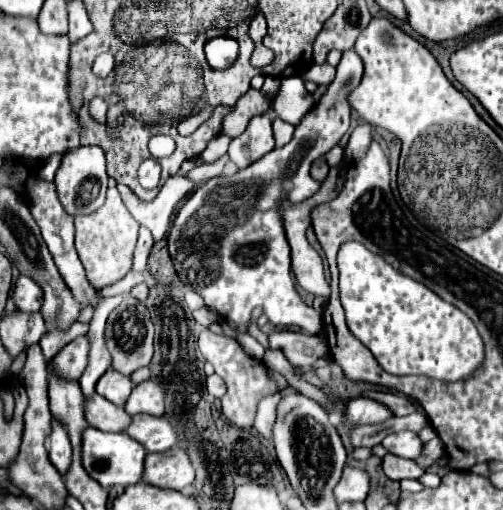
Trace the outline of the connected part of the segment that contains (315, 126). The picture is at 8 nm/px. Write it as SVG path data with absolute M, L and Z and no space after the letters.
M355 50L343 52L335 80L297 124L289 144L271 150L233 176L207 180L185 200L175 216L167 244L179 278L203 296L207 308L237 324L239 332L245 330L249 314L257 306L275 326L297 326L311 334L323 328L321 314L307 306L295 290L289 244L275 202L277 198L301 202L321 188L321 182L311 178L311 162L337 146L349 130L351 106L347 98L361 78L363 64L359 54Z

